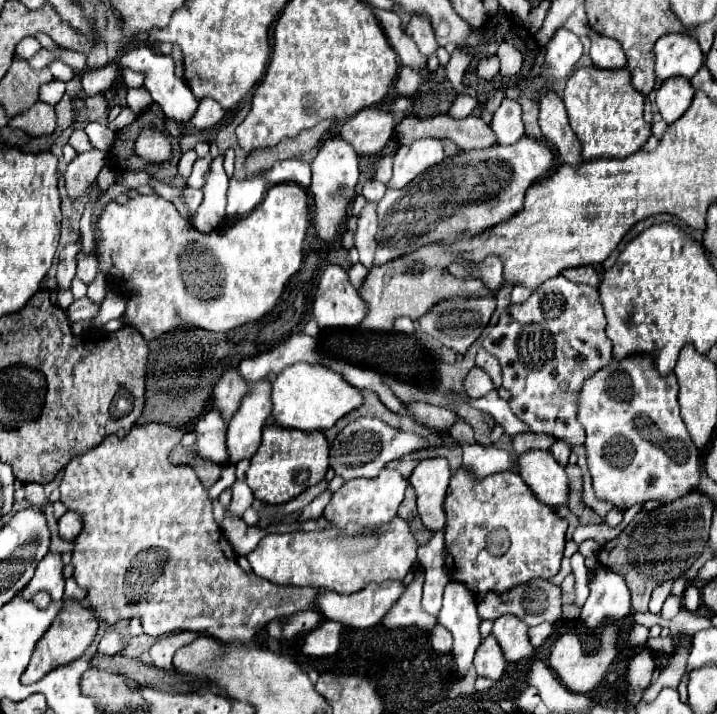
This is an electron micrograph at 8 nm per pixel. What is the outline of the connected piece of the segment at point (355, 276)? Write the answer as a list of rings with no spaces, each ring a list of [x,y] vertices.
[[[357,262],[357,264],[353,264],[353,266],[347,270],[347,274],[349,274],[351,284],[353,284],[355,288],[359,288],[361,282],[363,282],[363,278],[367,276],[367,268],[365,268],[361,262]]]

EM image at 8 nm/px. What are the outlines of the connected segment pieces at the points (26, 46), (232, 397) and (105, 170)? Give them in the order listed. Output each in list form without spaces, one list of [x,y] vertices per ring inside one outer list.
[[[25,38],[25,40],[21,40],[21,42],[17,44],[17,48],[15,48],[15,52],[17,52],[19,56],[23,56],[25,60],[29,60],[31,56],[35,56],[39,50],[41,50],[41,44],[39,44],[37,38]]]
[[[237,368],[227,370],[221,376],[221,380],[217,382],[215,390],[213,390],[215,406],[219,408],[219,412],[225,418],[225,422],[229,422],[233,418],[233,414],[237,412],[237,408],[239,408],[239,404],[241,404],[245,394],[247,394],[247,384],[241,378],[239,370]]]
[[[103,166],[101,172],[99,172],[99,176],[97,176],[97,186],[101,188],[101,192],[109,190],[115,182],[117,182],[117,178],[115,178],[113,168],[111,168],[111,166]]]

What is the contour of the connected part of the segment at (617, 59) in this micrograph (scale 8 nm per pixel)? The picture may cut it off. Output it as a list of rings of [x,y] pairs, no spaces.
[[[589,32],[591,38],[591,60],[597,68],[623,68],[627,58],[621,44],[613,38],[599,36],[597,32]]]

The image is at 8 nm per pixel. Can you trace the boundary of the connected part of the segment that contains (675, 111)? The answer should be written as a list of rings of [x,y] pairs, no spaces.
[[[669,78],[665,80],[659,90],[657,90],[657,98],[655,104],[659,108],[659,114],[663,116],[663,120],[667,124],[679,120],[685,110],[689,108],[691,100],[693,100],[693,86],[687,78]]]

